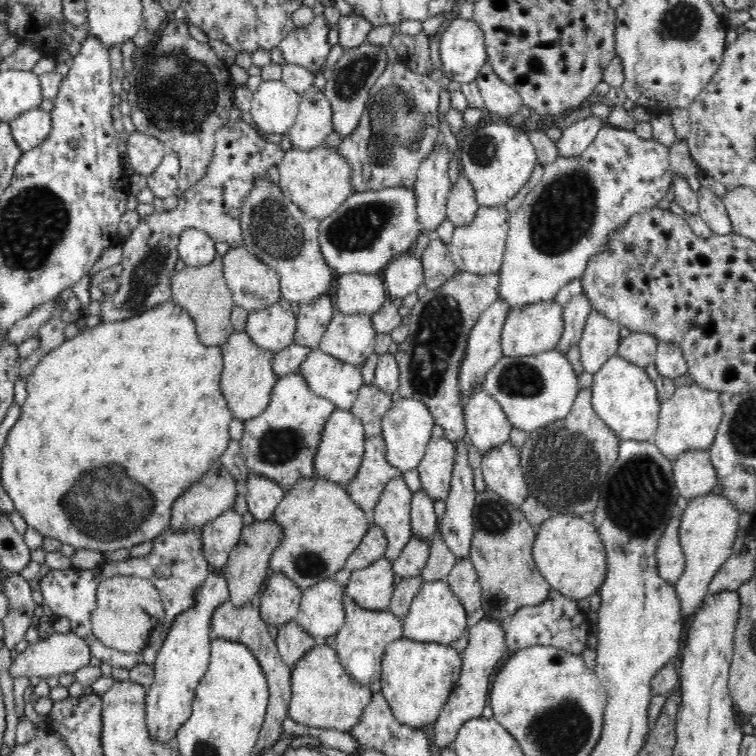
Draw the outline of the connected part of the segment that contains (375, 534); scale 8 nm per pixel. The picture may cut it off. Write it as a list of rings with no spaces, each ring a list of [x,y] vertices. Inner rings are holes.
[[[371,523],[360,544],[348,556],[345,567],[355,571],[370,566],[375,560],[384,557],[386,545],[387,538],[384,532]]]

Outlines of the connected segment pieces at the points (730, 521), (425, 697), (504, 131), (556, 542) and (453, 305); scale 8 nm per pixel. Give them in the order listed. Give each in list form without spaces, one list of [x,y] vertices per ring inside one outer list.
[[[710,493],[690,499],[679,514],[679,541],[685,554],[685,568],[674,585],[680,599],[682,616],[688,618],[698,612],[699,606],[708,596],[709,582],[730,556],[739,533],[740,512],[722,494]]]
[[[398,639],[385,648],[379,679],[380,692],[400,724],[419,729],[438,718],[461,671],[461,653],[449,645]]]
[[[487,124],[462,140],[460,170],[474,187],[480,207],[505,205],[530,180],[537,155],[528,133],[509,124]]]
[[[552,515],[536,527],[533,559],[552,589],[579,601],[599,592],[607,571],[607,556],[600,533],[581,515]]]
[[[458,270],[442,287],[418,298],[406,319],[408,338],[398,344],[393,354],[399,366],[400,396],[423,402],[435,424],[444,429],[444,436],[454,443],[468,438],[460,398],[459,366],[467,349],[469,332],[476,320],[496,302],[498,286],[498,274],[474,275]]]

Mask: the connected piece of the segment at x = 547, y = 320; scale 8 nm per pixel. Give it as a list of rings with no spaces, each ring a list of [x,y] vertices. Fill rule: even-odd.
[[[553,299],[514,308],[508,314],[501,331],[500,344],[503,356],[516,358],[552,350],[559,342],[563,330],[562,307]]]

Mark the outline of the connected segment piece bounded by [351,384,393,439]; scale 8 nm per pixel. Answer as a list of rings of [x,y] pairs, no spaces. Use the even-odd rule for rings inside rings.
[[[374,384],[360,388],[358,397],[352,403],[351,411],[361,420],[366,439],[381,434],[382,417],[392,403],[391,396]]]

